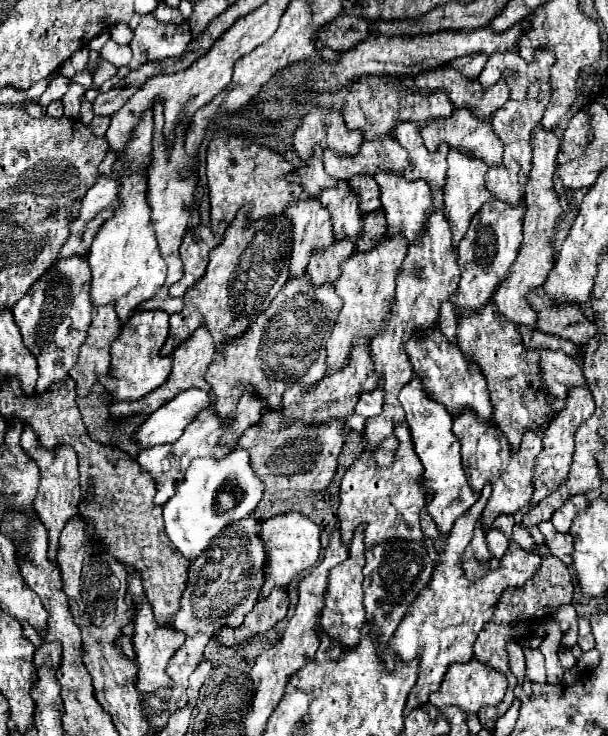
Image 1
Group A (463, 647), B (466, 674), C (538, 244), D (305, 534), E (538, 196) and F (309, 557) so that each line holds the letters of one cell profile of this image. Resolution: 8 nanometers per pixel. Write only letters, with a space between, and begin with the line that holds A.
A
B
C E
D F

